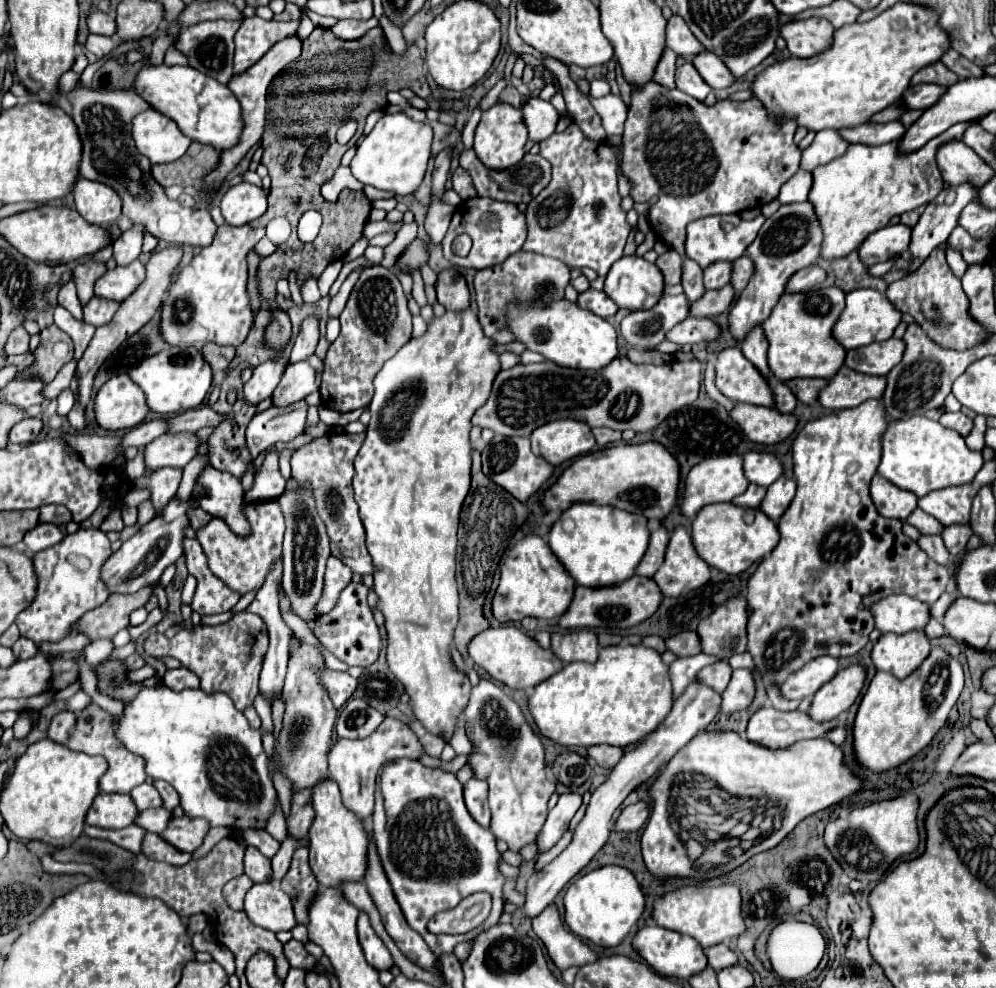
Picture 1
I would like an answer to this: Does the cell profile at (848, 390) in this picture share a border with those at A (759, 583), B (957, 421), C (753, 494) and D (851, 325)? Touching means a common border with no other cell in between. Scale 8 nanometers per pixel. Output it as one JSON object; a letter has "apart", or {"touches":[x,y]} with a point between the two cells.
{"A":{"touches":[856,405]},"B":"apart","C":"apart","D":"apart"}

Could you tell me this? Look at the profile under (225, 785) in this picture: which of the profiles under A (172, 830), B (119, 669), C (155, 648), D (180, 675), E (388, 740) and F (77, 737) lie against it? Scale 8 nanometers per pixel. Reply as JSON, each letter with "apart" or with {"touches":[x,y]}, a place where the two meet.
{"A":{"touches":[199,817]},"B":{"touches":[141,688]},"C":{"touches":[224,694]},"D":{"touches":[178,691]},"E":"apart","F":{"touches":[133,754]}}

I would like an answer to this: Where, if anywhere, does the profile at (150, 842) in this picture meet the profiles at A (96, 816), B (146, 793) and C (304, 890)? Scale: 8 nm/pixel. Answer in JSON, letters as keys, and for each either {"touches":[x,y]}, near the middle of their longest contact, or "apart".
{"A":"apart","B":"apart","C":"apart"}

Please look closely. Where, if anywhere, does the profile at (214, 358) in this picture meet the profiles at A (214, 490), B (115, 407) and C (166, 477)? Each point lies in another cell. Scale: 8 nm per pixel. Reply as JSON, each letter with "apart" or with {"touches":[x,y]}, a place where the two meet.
{"A":"apart","B":"apart","C":"apart"}

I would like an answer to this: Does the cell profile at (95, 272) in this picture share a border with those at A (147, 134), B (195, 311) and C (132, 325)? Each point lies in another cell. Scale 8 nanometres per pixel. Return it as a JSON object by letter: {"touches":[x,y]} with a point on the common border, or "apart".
{"A":"apart","B":"apart","C":"apart"}

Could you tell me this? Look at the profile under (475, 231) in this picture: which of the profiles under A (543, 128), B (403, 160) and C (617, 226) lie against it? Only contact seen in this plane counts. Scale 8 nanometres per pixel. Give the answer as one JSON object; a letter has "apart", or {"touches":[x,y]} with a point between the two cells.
{"A":"apart","B":"apart","C":{"touches":[526,230]}}

